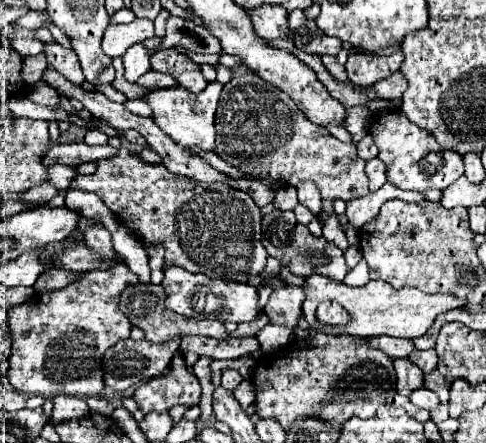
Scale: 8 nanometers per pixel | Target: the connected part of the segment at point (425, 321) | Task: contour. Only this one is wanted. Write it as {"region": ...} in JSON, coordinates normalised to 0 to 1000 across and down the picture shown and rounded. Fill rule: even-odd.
{"region":[[[650,616],[626,625],[621,652],[630,661],[630,675],[621,688],[621,711],[634,725],[638,743],[658,743],[658,747],[687,752],[687,756],[733,756],[733,761],[807,756],[807,761],[856,765],[885,743],[897,711],[926,702],[926,698],[942,698],[959,684],[955,675],[938,675],[934,666],[877,666],[877,661],[868,661],[860,652],[844,652],[844,648],[811,652],[794,634],[757,634],[745,648],[720,648],[708,639],[687,639],[675,625],[663,625]],[[663,679],[695,679],[716,702],[720,725],[712,734],[691,734],[691,738],[646,729],[650,725],[650,693]]]}

